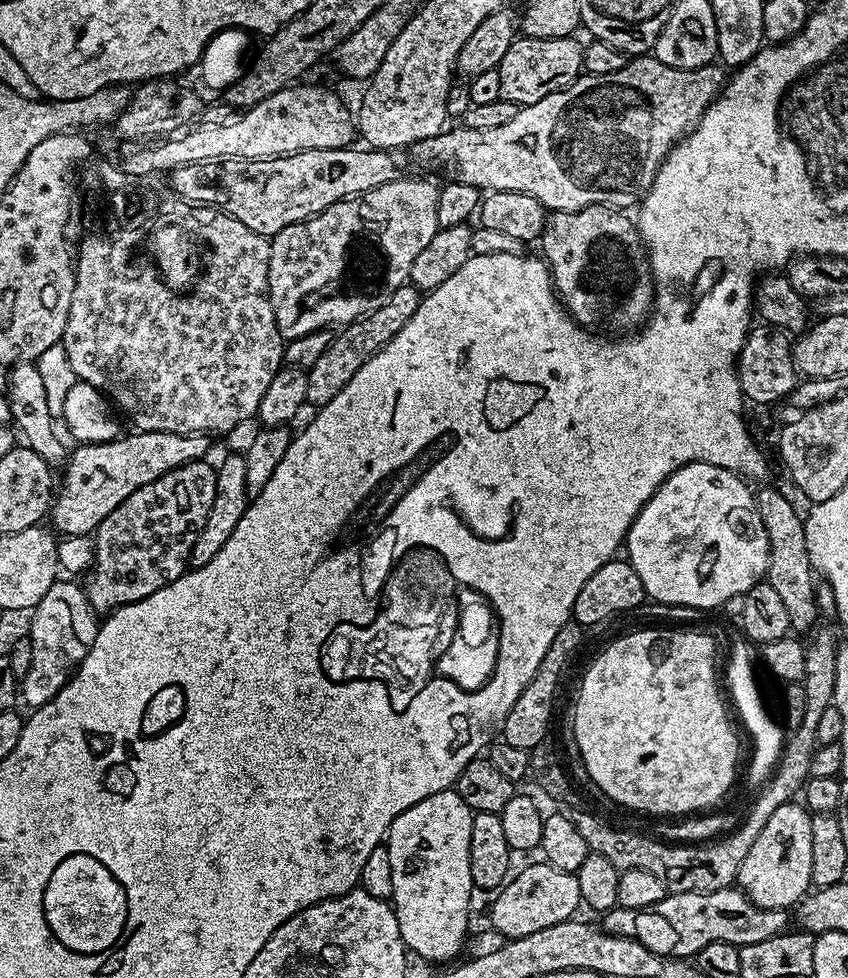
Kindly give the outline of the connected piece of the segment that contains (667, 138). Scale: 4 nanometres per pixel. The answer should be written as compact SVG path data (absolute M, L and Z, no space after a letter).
M632 58L625 63L622 70L614 70L614 74L581 75L580 79L575 80L569 88L563 88L554 94L546 94L546 98L542 98L538 102L521 106L518 114L514 114L514 118L511 122L506 122L506 126L494 126L490 130L474 130L463 126L449 127L434 138L426 138L422 142L411 145L410 153L412 152L413 158L422 167L441 168L448 175L448 178L458 182L466 182L485 193L514 190L514 194L530 194L530 198L538 198L538 202L542 202L542 206L549 213L575 213L584 207L594 206L595 204L609 204L615 208L628 210L631 209L631 204L632 207L639 205L640 201L644 199L644 196L650 190L650 186L656 180L658 170L668 156L668 151L675 148L685 135L696 127L696 123L702 118L704 110L710 107L716 101L716 97L724 91L726 72L724 76L723 71L725 72L725 69L716 62L701 68L675 68L674 66L666 66L655 58Z

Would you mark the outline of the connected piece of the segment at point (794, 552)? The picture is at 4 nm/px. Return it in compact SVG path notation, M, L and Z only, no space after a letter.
M764 488L755 493L758 514L762 514L762 526L766 526L766 538L770 542L770 562L766 583L774 586L774 591L782 598L786 606L786 614L790 614L790 629L796 634L808 634L817 627L821 619L820 611L816 608L816 584L814 569L810 562L810 554L806 546L806 530L804 529L804 516L796 513L796 508L776 488Z

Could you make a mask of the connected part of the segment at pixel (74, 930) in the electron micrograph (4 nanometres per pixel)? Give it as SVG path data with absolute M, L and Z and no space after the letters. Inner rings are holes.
M83 855L76 856L76 860L68 864L68 868L72 868L72 876L52 876L47 885L46 892L52 892L52 888L56 888L56 900L52 900L52 904L56 904L56 921L52 920L52 908L47 909L48 920L57 936L69 947L85 952L105 948L120 933L124 918L124 894L108 872L94 860ZM96 904L100 904L100 908L96 908ZM68 917L81 923L79 926L72 926Z

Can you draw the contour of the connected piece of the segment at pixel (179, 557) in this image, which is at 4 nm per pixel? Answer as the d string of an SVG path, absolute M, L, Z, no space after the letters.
M207 459L195 460L162 474L162 478L134 490L126 502L102 518L94 533L94 563L90 568L92 577L86 583L93 612L107 614L124 604L138 602L184 575L189 567L188 555L194 546L194 538L198 538L202 526L206 526L206 514L210 514L210 506L214 506L216 468L208 463Z

